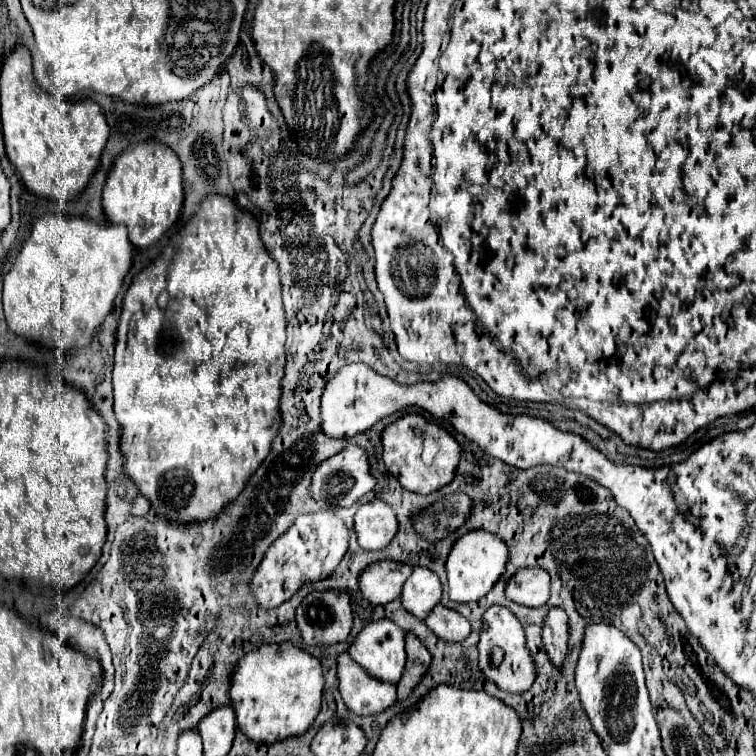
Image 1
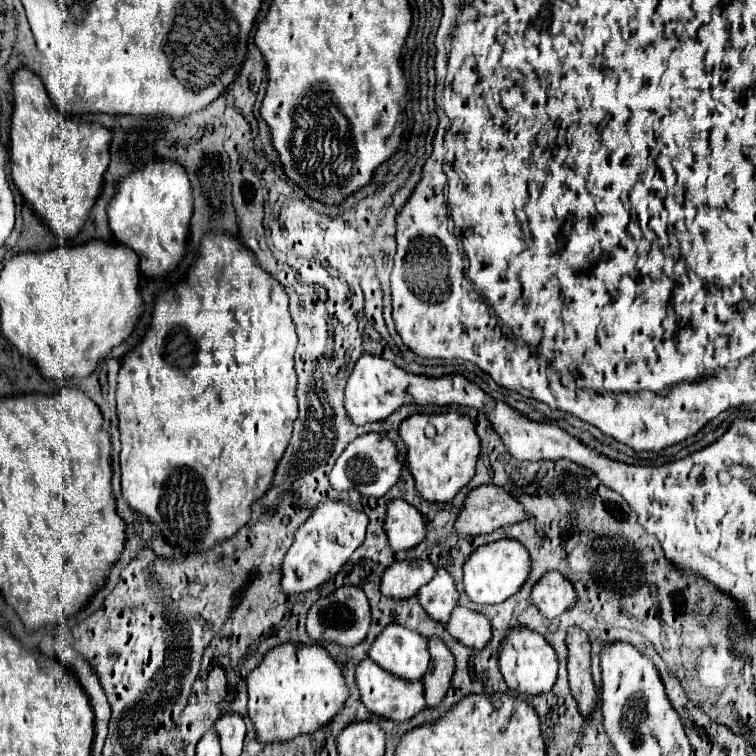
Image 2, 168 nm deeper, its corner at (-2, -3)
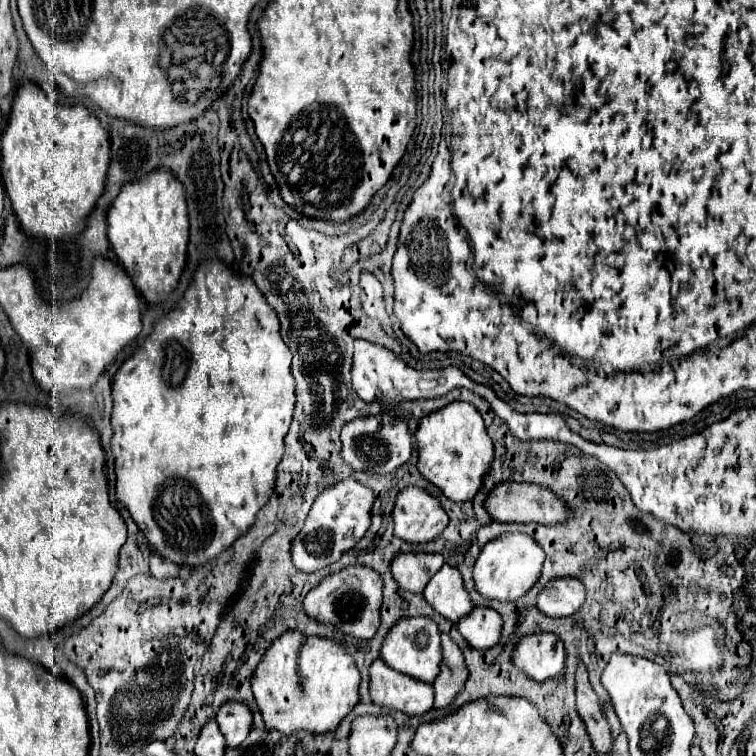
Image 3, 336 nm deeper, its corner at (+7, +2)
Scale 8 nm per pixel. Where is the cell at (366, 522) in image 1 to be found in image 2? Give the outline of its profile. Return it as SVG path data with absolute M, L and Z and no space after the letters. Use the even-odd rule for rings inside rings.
M392 500L388 504L388 514L384 520L384 530L392 550L416 548L426 538L426 520L420 510L416 510L406 500Z

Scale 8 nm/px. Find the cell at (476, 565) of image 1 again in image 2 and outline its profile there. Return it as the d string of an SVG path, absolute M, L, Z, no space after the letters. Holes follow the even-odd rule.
M504 538L504 540L492 542L492 544L484 544L476 552L472 552L472 556L464 564L466 594L470 596L470 600L474 604L480 604L480 606L500 604L522 588L522 584L530 576L530 566L532 566L530 554L514 538Z

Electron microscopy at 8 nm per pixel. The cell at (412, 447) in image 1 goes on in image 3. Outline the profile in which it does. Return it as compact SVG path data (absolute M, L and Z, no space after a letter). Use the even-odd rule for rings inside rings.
M449 403L447 407L419 419L415 447L419 453L419 473L455 503L473 499L493 461L493 443L485 431L483 417L471 403Z

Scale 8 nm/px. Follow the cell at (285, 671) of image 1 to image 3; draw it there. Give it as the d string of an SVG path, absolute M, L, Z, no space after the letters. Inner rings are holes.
M287 631L277 637L261 657L251 677L251 689L267 729L283 735L299 729L327 733L357 705L359 681L361 677L353 657L339 643Z

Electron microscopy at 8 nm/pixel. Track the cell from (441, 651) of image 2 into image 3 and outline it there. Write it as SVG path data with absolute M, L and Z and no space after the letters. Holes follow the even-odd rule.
M441 633L441 649L443 649L443 663L447 671L441 671L441 675L433 681L435 707L447 707L455 699L455 695L461 691L465 675L467 675L461 649L445 633Z

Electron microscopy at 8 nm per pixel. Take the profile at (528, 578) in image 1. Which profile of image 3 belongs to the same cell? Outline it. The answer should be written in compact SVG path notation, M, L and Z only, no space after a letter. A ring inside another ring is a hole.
M575 577L549 581L537 595L537 609L549 617L573 615L585 601L585 587Z

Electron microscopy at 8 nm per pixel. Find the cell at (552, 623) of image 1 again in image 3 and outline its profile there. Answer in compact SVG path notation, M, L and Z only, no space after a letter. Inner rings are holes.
M577 665L575 671L575 695L577 695L577 713L587 727L587 735L599 755L611 753L611 735L607 719L599 707L599 699L587 679L587 667Z

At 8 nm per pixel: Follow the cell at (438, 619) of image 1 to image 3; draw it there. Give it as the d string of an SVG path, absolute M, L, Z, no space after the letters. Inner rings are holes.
M473 607L469 615L465 615L465 617L461 617L457 621L457 631L463 635L463 639L471 647L475 647L475 649L489 649L501 637L501 625L503 625L501 615L495 609L489 609L489 607Z

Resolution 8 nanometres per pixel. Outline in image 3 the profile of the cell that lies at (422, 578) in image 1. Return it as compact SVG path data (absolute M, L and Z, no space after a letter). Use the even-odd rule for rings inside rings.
M447 563L427 583L423 595L435 613L453 623L473 609L459 571Z

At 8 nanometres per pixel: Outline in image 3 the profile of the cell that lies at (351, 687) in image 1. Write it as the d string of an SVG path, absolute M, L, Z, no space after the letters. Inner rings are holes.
M375 659L369 667L369 697L377 707L397 709L407 715L423 715L433 707L433 687L409 675L401 675Z

